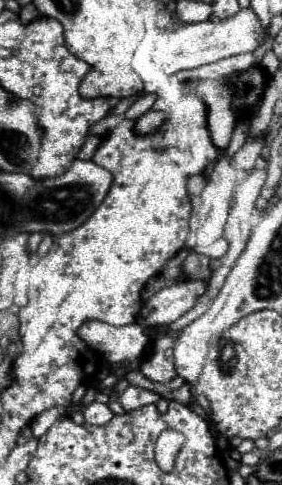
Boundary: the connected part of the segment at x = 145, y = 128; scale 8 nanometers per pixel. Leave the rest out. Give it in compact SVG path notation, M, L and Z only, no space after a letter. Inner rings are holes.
M149 110L145 112L141 118L135 120L135 134L139 136L147 136L147 134L155 134L157 130L161 130L161 126L165 124L165 112L159 110Z

